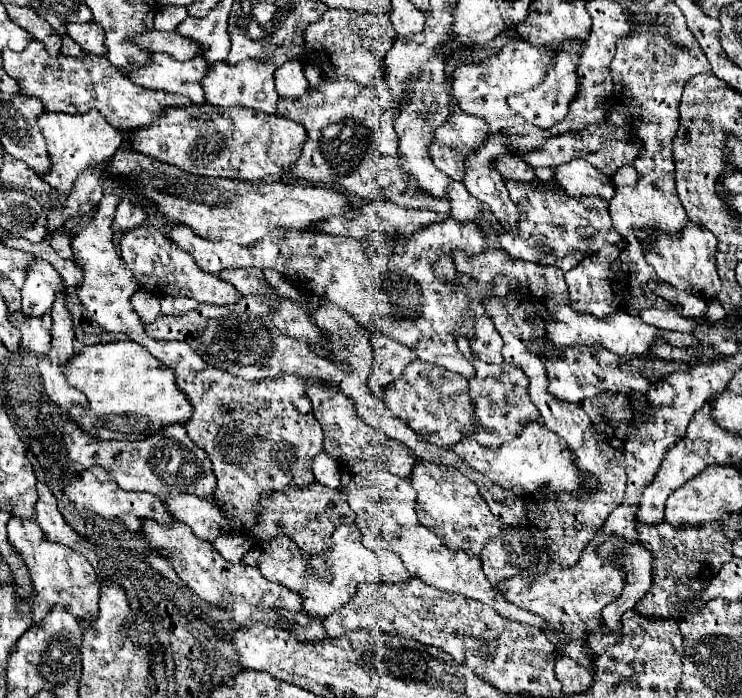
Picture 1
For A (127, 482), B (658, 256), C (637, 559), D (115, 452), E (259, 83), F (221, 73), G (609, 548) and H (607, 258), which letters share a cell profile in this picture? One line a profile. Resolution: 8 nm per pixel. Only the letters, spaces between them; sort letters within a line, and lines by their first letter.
A D
B
C G
E F
H

